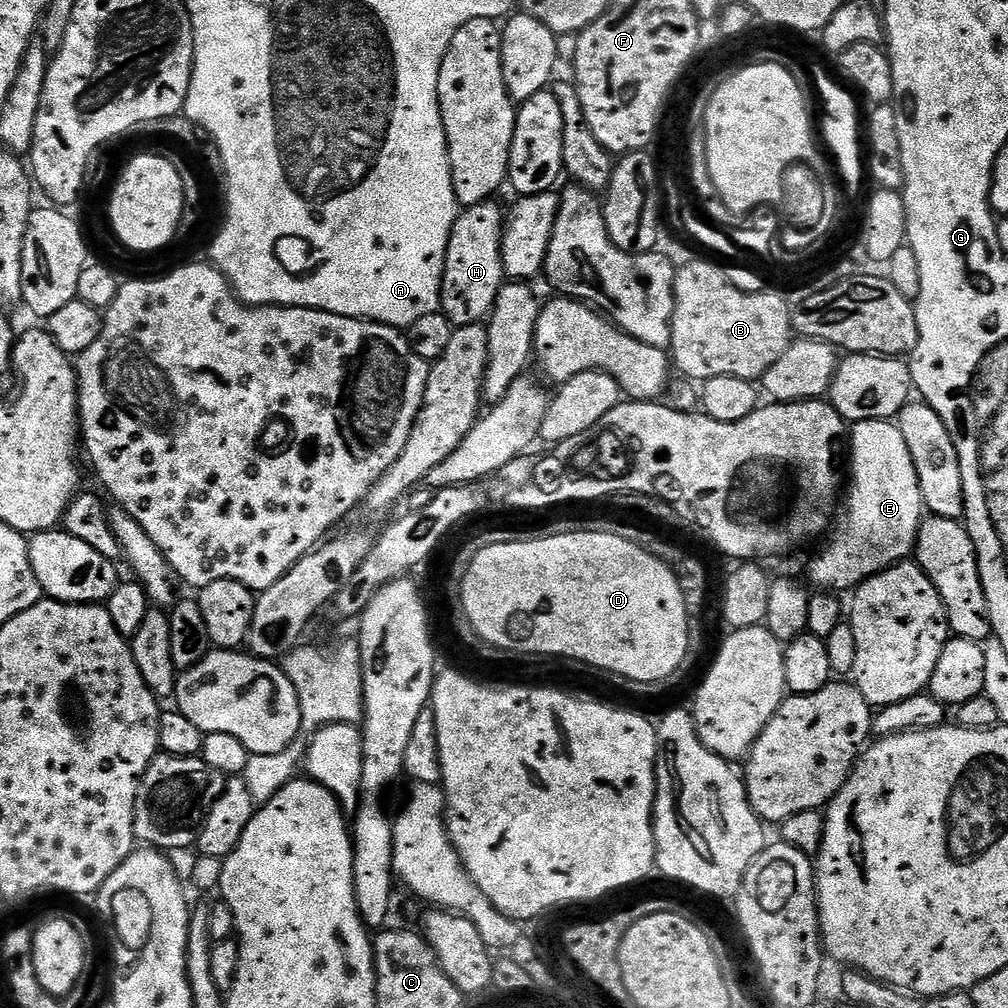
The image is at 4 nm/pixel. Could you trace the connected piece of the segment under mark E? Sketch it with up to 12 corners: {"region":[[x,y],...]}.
{"region":[[893,421],[850,428],[852,481],[808,564],[847,593],[915,553],[926,515]]}

